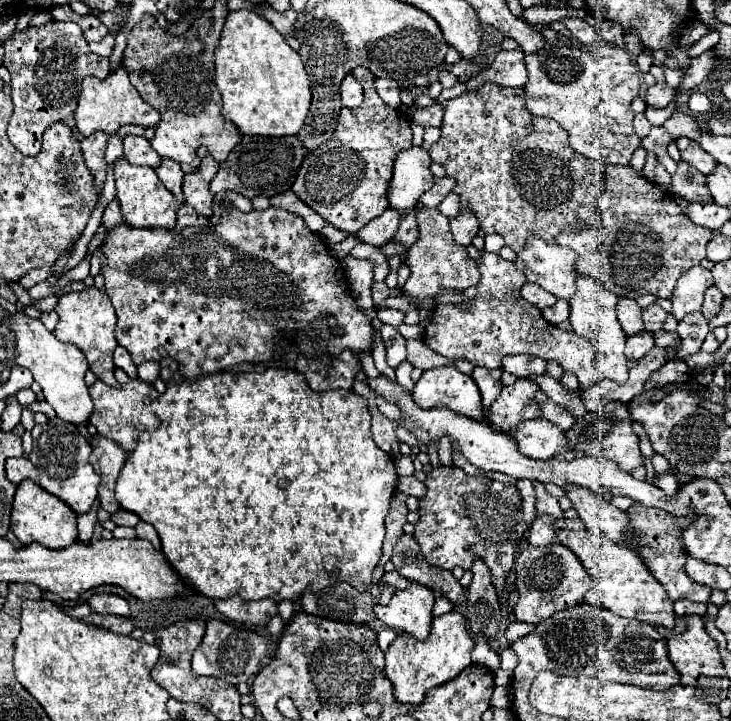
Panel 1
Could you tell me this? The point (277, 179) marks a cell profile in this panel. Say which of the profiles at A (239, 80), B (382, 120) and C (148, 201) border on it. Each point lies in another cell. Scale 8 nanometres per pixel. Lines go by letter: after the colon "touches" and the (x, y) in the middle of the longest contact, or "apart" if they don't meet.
A: touches (269, 136)
B: touches (297, 171)
C: apart

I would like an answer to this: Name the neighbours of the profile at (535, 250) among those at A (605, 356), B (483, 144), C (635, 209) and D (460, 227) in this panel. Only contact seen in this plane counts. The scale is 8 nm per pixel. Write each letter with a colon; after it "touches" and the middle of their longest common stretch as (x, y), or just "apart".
A: touches (575, 287)
B: touches (536, 237)
C: touches (573, 252)
D: apart

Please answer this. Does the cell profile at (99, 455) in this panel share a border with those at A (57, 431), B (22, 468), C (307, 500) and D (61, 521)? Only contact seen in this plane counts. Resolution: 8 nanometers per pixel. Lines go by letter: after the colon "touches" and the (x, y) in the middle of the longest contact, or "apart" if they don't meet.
A: touches (93, 468)
B: apart
C: touches (116, 480)
D: apart

